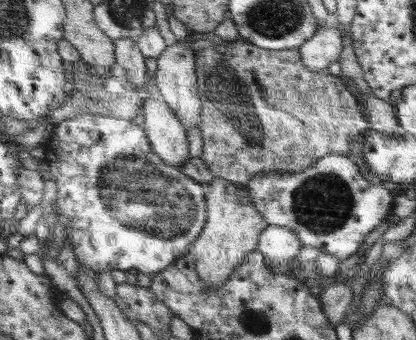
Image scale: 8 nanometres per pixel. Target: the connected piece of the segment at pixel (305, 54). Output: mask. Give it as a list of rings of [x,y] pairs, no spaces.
[[[331,20],[299,47],[300,59],[313,72],[322,70],[339,60],[343,48],[342,33]]]

